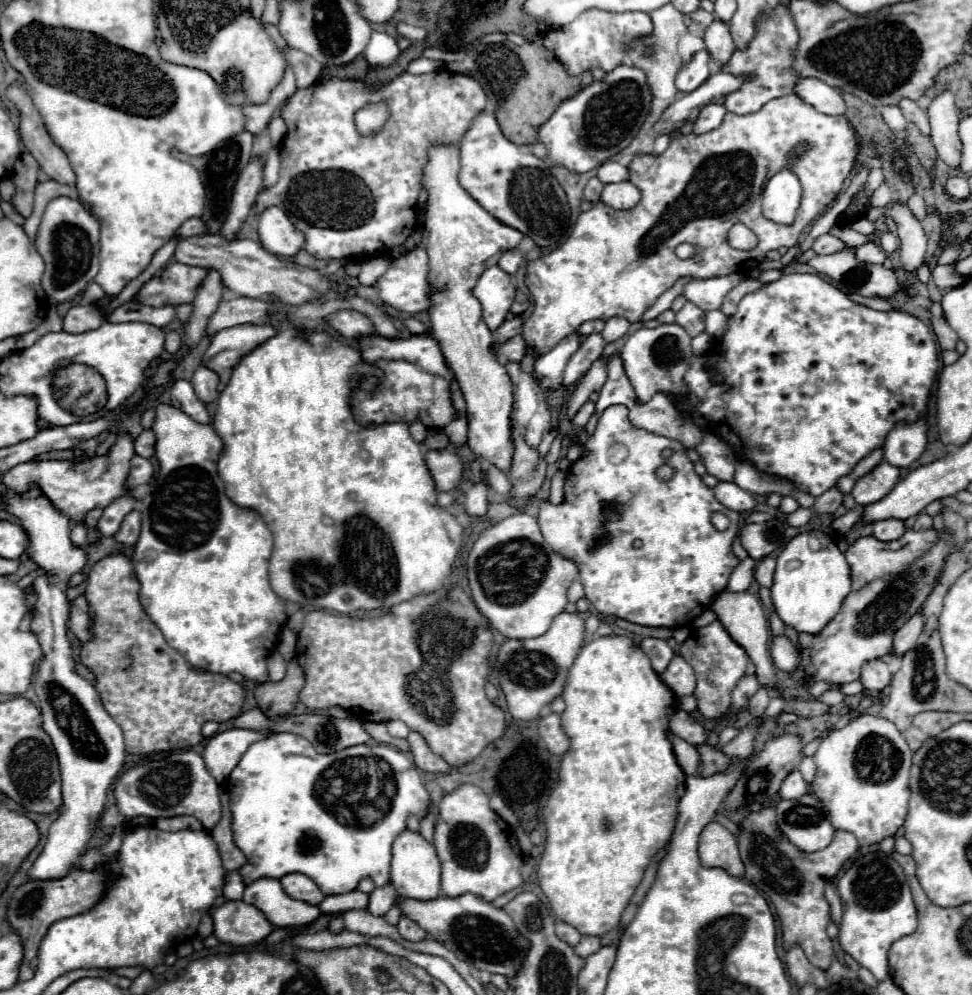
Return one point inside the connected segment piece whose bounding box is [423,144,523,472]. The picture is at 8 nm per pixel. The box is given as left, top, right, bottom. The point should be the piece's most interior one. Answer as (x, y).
(462, 238)

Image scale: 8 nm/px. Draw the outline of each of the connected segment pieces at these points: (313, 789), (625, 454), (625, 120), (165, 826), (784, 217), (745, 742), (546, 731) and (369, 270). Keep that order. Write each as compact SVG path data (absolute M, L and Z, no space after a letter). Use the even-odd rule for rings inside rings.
M289 732L274 733L251 744L249 750L245 752L245 756L241 758L241 762L237 764L237 768L231 772L225 790L231 798L231 814L233 814L233 836L235 836L235 844L243 850L243 854L247 856L247 864L241 866L241 876L245 878L245 884L257 880L257 878L281 878L285 874L291 872L301 872L305 876L309 876L323 894L345 894L357 888L357 884L363 878L371 878L375 882L375 886L385 886L389 882L389 866L391 866L391 846L395 842L395 838L407 830L407 818L410 814L417 816L419 820L425 818L425 812L429 805L429 794L421 782L421 776L415 768L415 764L411 760L407 760L409 754L397 750L395 746L387 746L387 744L377 744L377 746L353 746L353 748L345 748L341 752L330 754L319 754L313 744L309 744L309 740L291 734Z
M613 406L613 408L607 408L601 416L599 416L599 422L597 422L597 428L593 432L593 436L587 440L587 446L585 450L589 452L587 456L579 458L569 474L567 474L567 482L565 482L565 498L559 506L553 506L551 502L543 502L541 504L541 510L539 510L539 526L541 526L541 532L545 536L545 542L559 554L559 556L565 556L569 560L573 560L579 568L579 578L581 578L581 584L585 588L585 598L597 608L597 612L605 614L605 616L617 616L617 618L623 618L623 620L629 620L629 622L635 622L635 624L641 624L641 626L667 626L667 628L677 628L677 626L685 626L689 622L693 622L697 616L701 616L713 602L713 598L717 594L721 594L725 588L727 588L727 582L729 582L729 576L733 572L733 568L739 564L739 558L735 558L735 554L731 552L731 544L739 532L739 520L741 520L741 514L739 512L733 512L729 508L725 508L715 496L713 496L713 490L707 488L701 478L693 472L693 462L689 462L687 454L685 454L685 446L677 440L669 440L669 438L663 438L663 436L655 436L651 432L645 432L645 430L637 430L629 424L627 420L627 408L625 406ZM663 450L671 450L673 454L669 458L663 458ZM661 464L667 464L675 470L673 478L663 482L655 476L655 470L661 466ZM711 512L725 512L727 518L731 520L729 528L725 532L719 532L713 528L711 524Z
M623 64L617 66L615 70L611 70L607 74L607 78L603 82L593 82L591 86L577 92L573 98L567 98L565 102L561 102L559 108L555 110L555 114L545 124L539 126L537 138L547 148L547 160L553 166L563 166L571 172L593 170L595 166L603 164L605 160L613 158L615 154L619 154L623 148L629 146L629 142L635 138L635 134L639 132L639 128L649 112L649 100L651 100L651 96L649 96L649 86L645 84L645 74L633 66L623 66Z
M175 816L165 820L155 820L155 826L165 832L179 832L179 830L203 830L201 822L193 816Z
M791 170L777 172L763 190L763 216L777 224L793 224L801 202L801 184Z
M753 722L747 724L737 738L733 738L729 744L723 746L723 752L727 756L739 756L739 758L751 756L753 754L753 748L755 748L755 742L753 742L755 732L757 732L757 726Z
M545 714L539 720L539 736L545 742L547 750L555 756L563 756L569 748L569 738L565 736L561 722L559 722L559 714Z
M375 256L375 258L367 258L361 262L361 274L359 274L359 282L363 286L371 286L377 282L377 278L385 272L389 260L387 258L381 258L381 256Z

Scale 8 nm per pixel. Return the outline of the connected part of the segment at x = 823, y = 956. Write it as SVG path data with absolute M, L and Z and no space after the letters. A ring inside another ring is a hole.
M763 808L761 812L751 812L743 826L739 850L741 860L745 864L745 880L761 890L775 906L781 930L783 930L783 946L789 948L793 944L801 944L809 962L817 968L827 970L833 962L833 944L827 938L827 922L829 922L829 904L823 896L825 882L835 878L843 864L859 850L859 842L851 832L837 830L833 842L821 852L801 852L781 836L777 822L773 820L773 808Z

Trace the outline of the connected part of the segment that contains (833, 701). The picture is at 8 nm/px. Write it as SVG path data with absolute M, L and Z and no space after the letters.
M833 688L833 690L827 690L823 696L819 696L819 700L827 706L837 706L845 700L845 694L839 690L839 688Z

